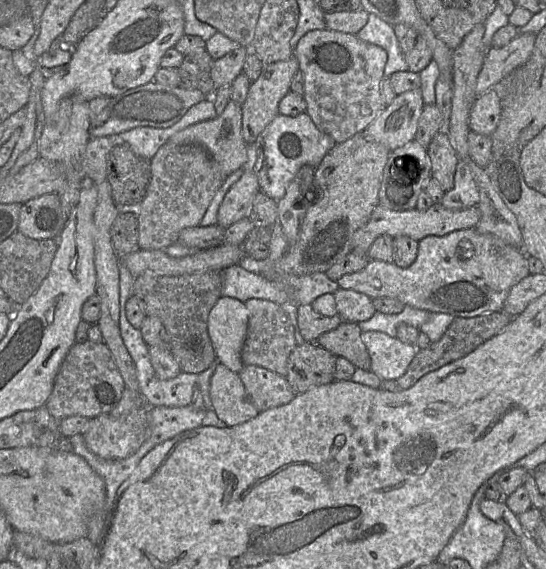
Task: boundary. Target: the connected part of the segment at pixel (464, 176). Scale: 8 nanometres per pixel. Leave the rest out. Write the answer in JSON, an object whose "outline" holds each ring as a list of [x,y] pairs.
{"outline":[[[459,160],[452,189],[444,192],[441,204],[448,209],[465,209],[476,206],[479,192],[468,164]]]}

